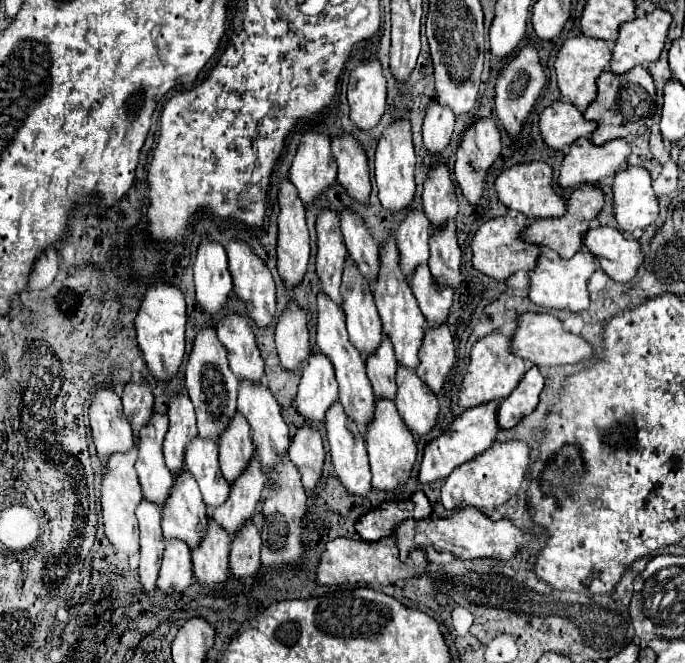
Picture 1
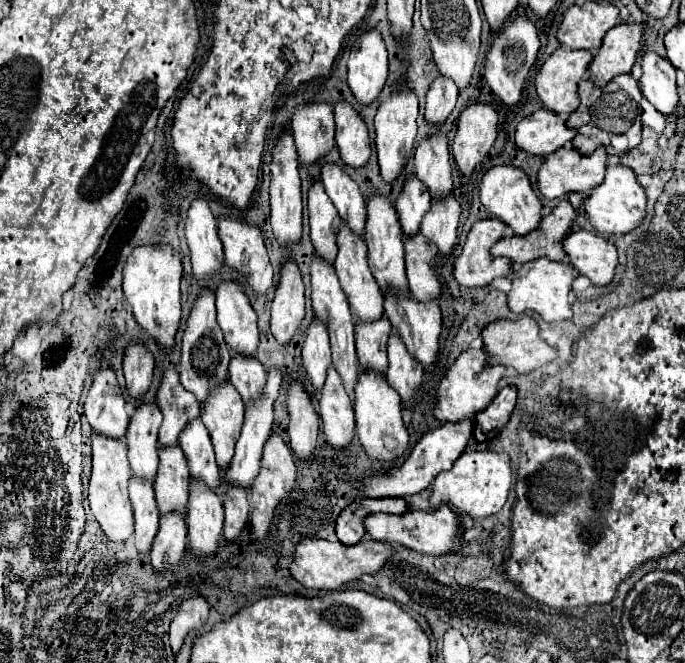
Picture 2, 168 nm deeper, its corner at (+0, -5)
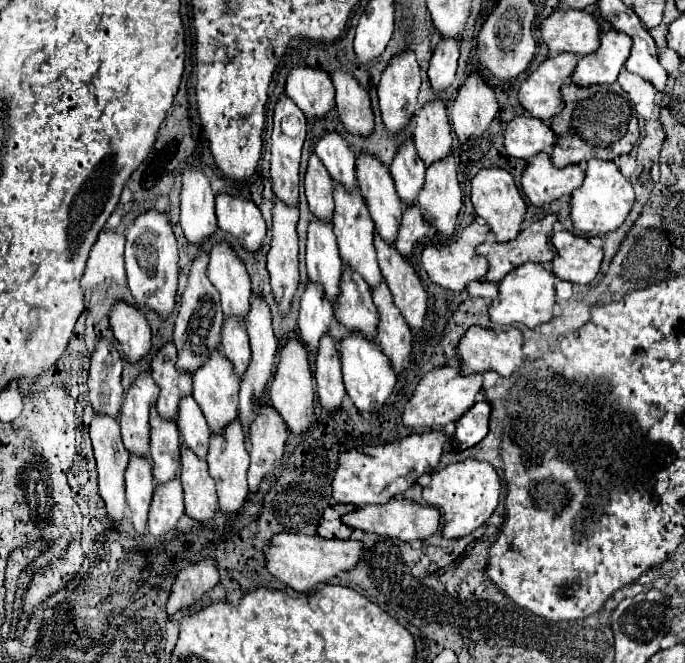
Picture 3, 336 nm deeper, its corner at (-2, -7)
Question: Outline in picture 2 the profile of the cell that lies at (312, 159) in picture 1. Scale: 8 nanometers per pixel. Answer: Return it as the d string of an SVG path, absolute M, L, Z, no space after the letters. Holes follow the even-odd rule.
M313 102L297 108L293 112L291 132L299 152L299 166L313 166L335 146L333 106Z

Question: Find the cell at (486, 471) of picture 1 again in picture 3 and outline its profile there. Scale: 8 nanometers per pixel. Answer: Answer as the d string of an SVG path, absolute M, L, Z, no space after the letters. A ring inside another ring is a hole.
M465 460L445 466L431 474L431 484L423 488L423 500L429 506L437 506L443 516L441 536L443 538L463 538L479 528L497 508L501 496L501 480L489 462Z

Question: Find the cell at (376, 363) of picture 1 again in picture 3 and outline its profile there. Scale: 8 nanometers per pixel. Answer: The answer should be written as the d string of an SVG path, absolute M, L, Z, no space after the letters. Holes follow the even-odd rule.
M343 268L341 278L341 296L337 298L337 308L333 308L335 318L351 332L361 332L365 336L375 336L377 332L377 308L371 300L371 290L357 276L357 272L349 272Z

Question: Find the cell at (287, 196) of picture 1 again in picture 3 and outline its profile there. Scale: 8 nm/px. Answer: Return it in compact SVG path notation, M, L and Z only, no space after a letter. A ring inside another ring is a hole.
M281 94L279 102L273 110L273 132L271 132L271 178L273 178L273 192L289 206L297 206L299 202L299 160L301 148L305 142L307 120L301 110L289 100L289 96Z

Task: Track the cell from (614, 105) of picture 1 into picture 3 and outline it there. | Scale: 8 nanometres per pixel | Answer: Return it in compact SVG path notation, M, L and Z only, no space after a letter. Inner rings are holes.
M563 84L561 86L565 108L559 116L549 120L549 128L557 134L557 142L553 144L551 160L553 166L569 166L569 164L583 164L591 158L599 160L613 160L621 154L631 152L633 144L639 140L637 116L629 104L627 92L615 84L597 84L597 86L575 86Z

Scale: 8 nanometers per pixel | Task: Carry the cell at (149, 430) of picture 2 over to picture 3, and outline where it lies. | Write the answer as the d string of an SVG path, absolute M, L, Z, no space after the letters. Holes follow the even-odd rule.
M141 372L131 388L125 392L121 404L121 434L129 452L145 456L149 450L149 410L155 406L159 388L151 378L151 372Z

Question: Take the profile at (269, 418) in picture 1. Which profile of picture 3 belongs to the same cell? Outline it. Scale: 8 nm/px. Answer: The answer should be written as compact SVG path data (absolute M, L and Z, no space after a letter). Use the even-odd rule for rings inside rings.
M229 316L225 318L221 330L221 350L233 362L235 372L243 376L243 372L249 366L251 348L249 348L247 328L241 324L241 320L229 320Z

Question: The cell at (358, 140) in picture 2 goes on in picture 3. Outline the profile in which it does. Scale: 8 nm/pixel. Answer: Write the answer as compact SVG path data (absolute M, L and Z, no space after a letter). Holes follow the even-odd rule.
M333 70L331 80L335 86L337 112L351 134L367 136L373 130L373 110L367 90L345 70Z

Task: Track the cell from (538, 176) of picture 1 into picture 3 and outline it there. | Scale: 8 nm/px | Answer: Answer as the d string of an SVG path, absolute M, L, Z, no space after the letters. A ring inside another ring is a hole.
M481 168L475 174L475 178L471 180L471 202L473 202L475 214L487 222L487 226L491 228L497 242L509 242L509 240L513 240L513 236L517 236L521 232L525 202L515 186L513 176L507 170Z

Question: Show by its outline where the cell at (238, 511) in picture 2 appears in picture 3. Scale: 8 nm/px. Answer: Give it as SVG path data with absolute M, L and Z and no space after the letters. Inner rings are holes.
M233 420L233 424L227 424L225 432L211 434L209 438L209 452L207 452L207 464L209 464L209 474L217 484L217 494L219 494L219 506L221 510L239 510L245 504L245 498L249 494L247 486L247 470L249 470L249 452L245 444L245 432L241 426L241 420Z

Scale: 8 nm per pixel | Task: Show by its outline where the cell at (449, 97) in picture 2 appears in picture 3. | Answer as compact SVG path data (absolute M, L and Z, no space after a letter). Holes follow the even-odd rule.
M457 40L437 42L433 56L431 56L431 64L429 64L429 80L435 92L445 90L453 82L455 70L457 70L457 58L459 58Z

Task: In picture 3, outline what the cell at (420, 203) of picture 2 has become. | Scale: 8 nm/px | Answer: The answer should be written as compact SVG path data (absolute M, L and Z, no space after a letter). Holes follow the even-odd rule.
M407 140L397 148L397 154L389 166L389 172L395 180L399 198L405 204L415 204L415 200L423 188L425 164L417 156L417 148L415 148L413 140Z

